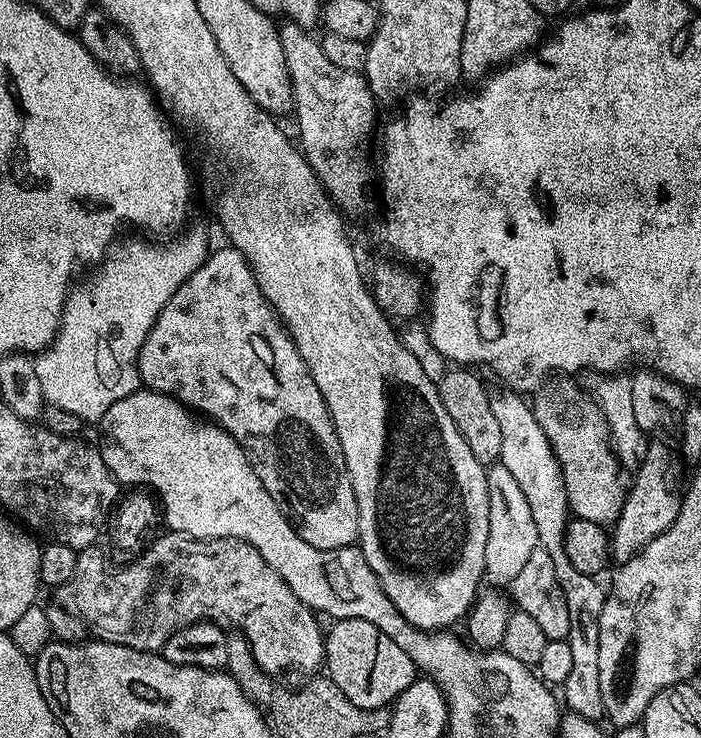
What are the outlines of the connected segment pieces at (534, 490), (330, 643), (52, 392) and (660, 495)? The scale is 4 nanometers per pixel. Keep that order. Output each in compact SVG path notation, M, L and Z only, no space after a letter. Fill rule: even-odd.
M511 390L504 393L495 393L492 396L491 406L497 416L498 427L502 435L502 454L499 461L510 471L526 502L529 503L530 514L533 515L535 530L538 532L539 545L546 549L554 563L554 574L557 575L559 585L562 586L563 596L566 598L566 608L570 615L570 658L573 659L569 677L562 686L567 709L582 714L587 720L601 721L604 715L602 706L602 692L599 685L599 629L602 606L605 605L607 591L600 586L599 579L582 574L569 562L564 548L565 530L568 528L570 509L568 495L561 474L560 463L556 458L546 438L545 431L539 426L538 420L532 412L527 399Z
M350 618L335 621L331 626L333 628L327 629L324 641L326 672L337 684L339 690L346 694L346 698L356 706L368 709L387 708L399 698L402 690L406 690L406 686L410 686L417 680L418 670L412 659L406 654L406 650L402 650L402 646L398 646L398 642L394 642L394 638L390 638L382 630L378 630L378 626L374 626L374 622Z
M202 229L183 232L165 239L165 244L126 241L116 253L105 255L95 265L96 273L85 284L77 283L69 291L56 336L35 357L38 382L42 382L48 404L74 414L82 422L99 422L114 402L141 387L136 359L146 334L150 334L174 290L210 255L208 236Z
M652 444L649 448L647 445L643 449L642 459L635 469L636 477L630 480L620 516L610 528L610 556L613 561L623 562L631 556L637 556L649 542L658 538L658 534L662 534L672 525L674 518L678 518L682 495L682 460L673 452L664 444Z

